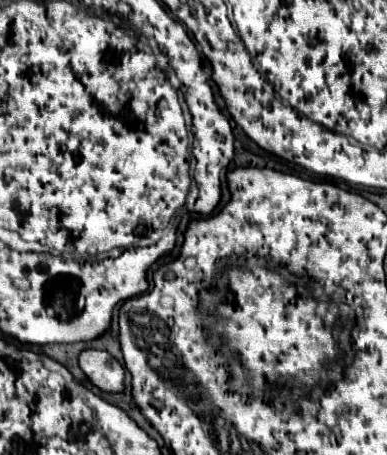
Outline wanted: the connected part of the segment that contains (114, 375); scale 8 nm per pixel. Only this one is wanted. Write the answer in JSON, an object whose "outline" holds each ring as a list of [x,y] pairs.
{"outline":[[[85,349],[79,353],[79,367],[89,377],[93,385],[103,391],[123,391],[125,371],[117,359],[113,359],[107,351],[99,349]]]}

